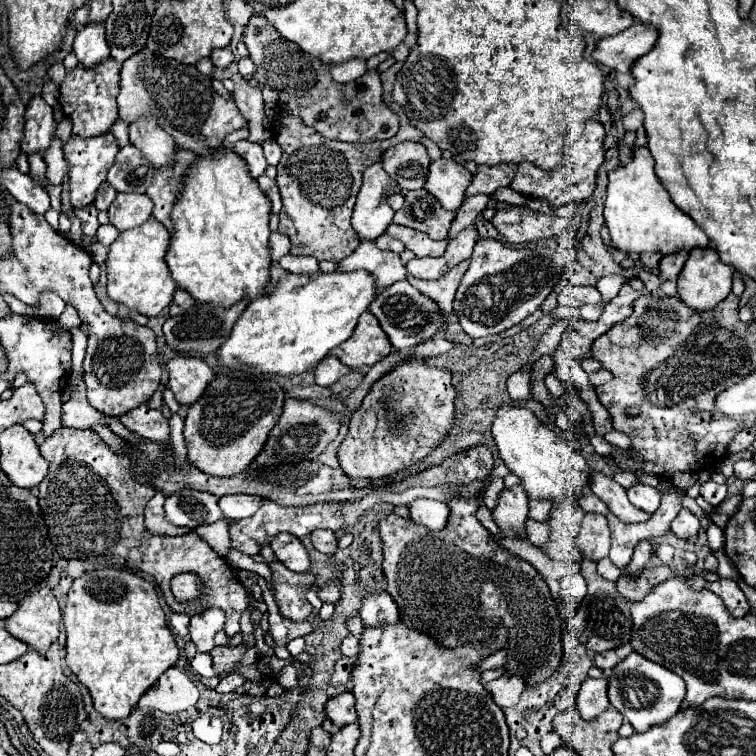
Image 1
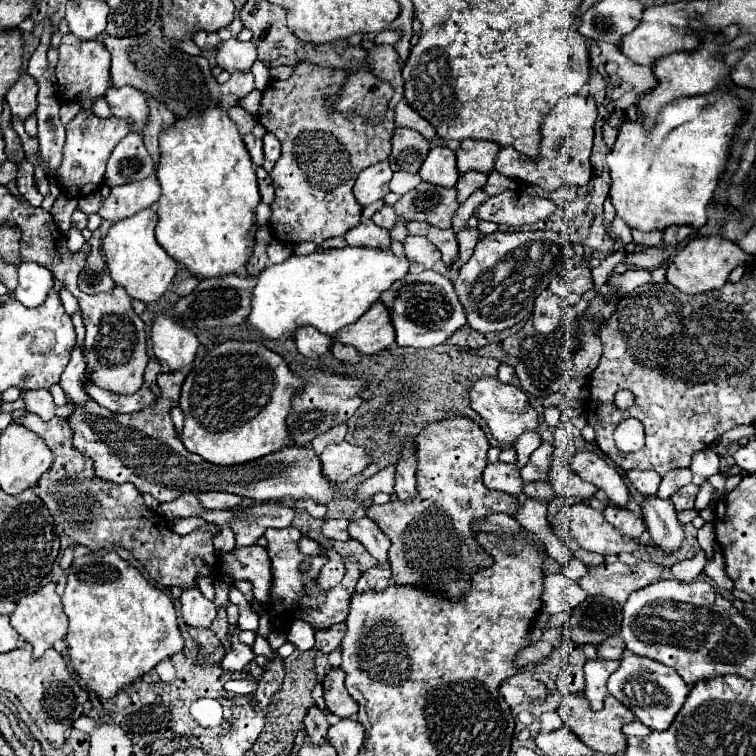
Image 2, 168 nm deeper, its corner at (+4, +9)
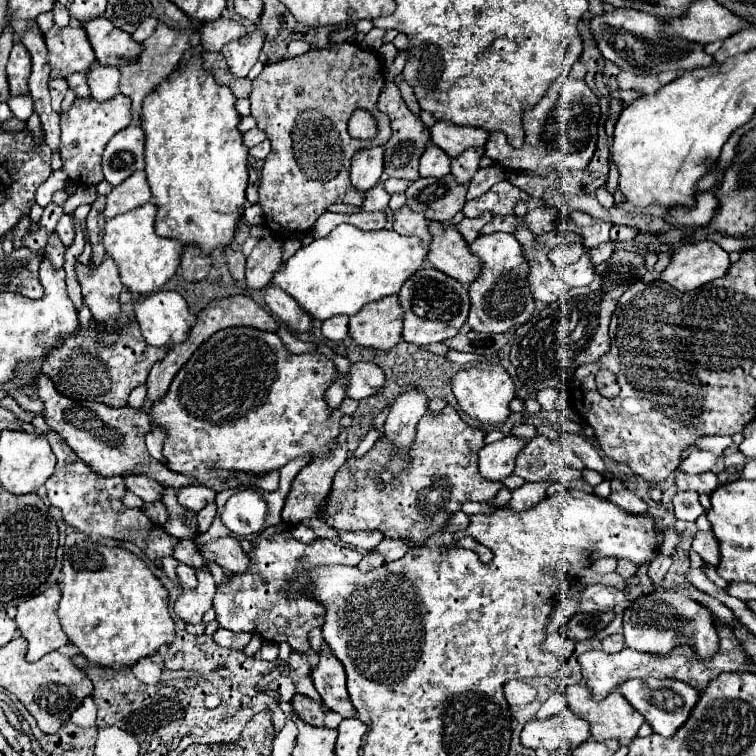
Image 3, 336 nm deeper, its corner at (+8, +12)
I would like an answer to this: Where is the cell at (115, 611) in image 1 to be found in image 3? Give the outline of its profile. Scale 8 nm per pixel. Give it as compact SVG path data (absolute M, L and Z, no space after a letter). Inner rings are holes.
M72 546L66 550L62 572L64 586L58 618L70 642L78 646L90 662L100 666L132 666L136 660L154 654L162 644L170 644L174 640L174 622L168 612L168 590L140 556L124 548Z

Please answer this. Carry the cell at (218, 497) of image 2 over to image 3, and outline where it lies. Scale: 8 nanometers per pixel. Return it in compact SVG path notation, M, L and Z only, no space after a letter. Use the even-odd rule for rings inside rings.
M192 484L192 486L184 486L176 492L178 496L178 504L190 512L200 512L204 508L204 504L208 504L208 500L216 498L216 492L212 492L206 486L200 484Z

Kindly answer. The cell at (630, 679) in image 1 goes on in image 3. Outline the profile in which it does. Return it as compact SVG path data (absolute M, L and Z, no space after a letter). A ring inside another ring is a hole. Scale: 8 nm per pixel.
M628 680L618 690L632 706L638 708L638 712L646 718L652 730L664 738L670 738L678 728L684 726L700 698L700 692L696 688L678 680Z

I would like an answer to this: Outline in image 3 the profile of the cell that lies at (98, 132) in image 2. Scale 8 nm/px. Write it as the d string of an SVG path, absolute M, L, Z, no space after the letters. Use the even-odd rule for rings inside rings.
M124 94L114 96L108 102L98 102L94 98L76 98L72 108L68 112L60 114L60 126L62 126L62 144L60 144L60 156L64 160L64 168L68 172L68 178L76 184L100 184L104 180L104 174L100 170L100 160L106 144L114 134L118 134L124 126L132 122L130 112L130 100Z

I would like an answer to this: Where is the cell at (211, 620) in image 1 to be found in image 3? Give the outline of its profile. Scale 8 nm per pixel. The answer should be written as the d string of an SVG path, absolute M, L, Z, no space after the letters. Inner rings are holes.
M196 570L198 586L184 590L174 602L174 614L186 624L200 624L204 612L212 606L212 598L216 592L216 582L210 572Z

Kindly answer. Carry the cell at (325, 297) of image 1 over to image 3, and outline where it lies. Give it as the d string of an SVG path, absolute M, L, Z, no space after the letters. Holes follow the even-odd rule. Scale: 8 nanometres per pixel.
M340 224L330 236L302 246L272 278L272 284L284 288L296 298L300 308L318 320L336 314L352 316L368 302L398 294L402 284L420 270L428 256L428 246L418 236L402 236L394 230L360 230L352 224Z

